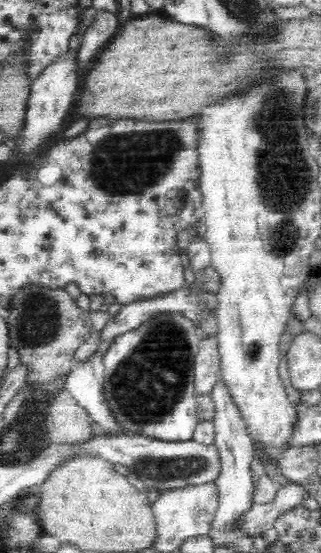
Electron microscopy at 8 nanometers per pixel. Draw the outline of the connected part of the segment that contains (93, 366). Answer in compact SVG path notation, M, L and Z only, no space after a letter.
M94 355L88 362L74 364L67 373L64 387L70 391L70 394L76 399L76 402L83 407L87 413L88 420L98 423L101 426L105 436L132 436L135 434L125 430L119 424L119 418L115 418L115 412L111 411L111 406L107 403L104 394L104 367L101 356L95 357Z

